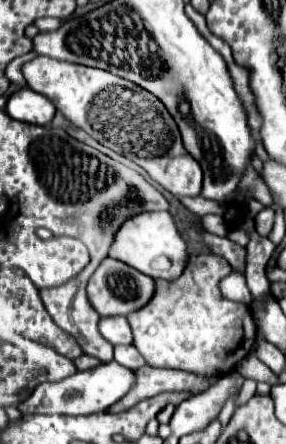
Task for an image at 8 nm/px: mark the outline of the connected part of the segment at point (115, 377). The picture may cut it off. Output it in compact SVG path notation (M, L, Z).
M115 361L101 363L89 371L77 371L75 375L59 381L59 383L41 383L37 389L19 405L23 415L27 413L61 413L61 415L89 415L107 411L113 403L123 399L127 391L135 385L135 373Z

